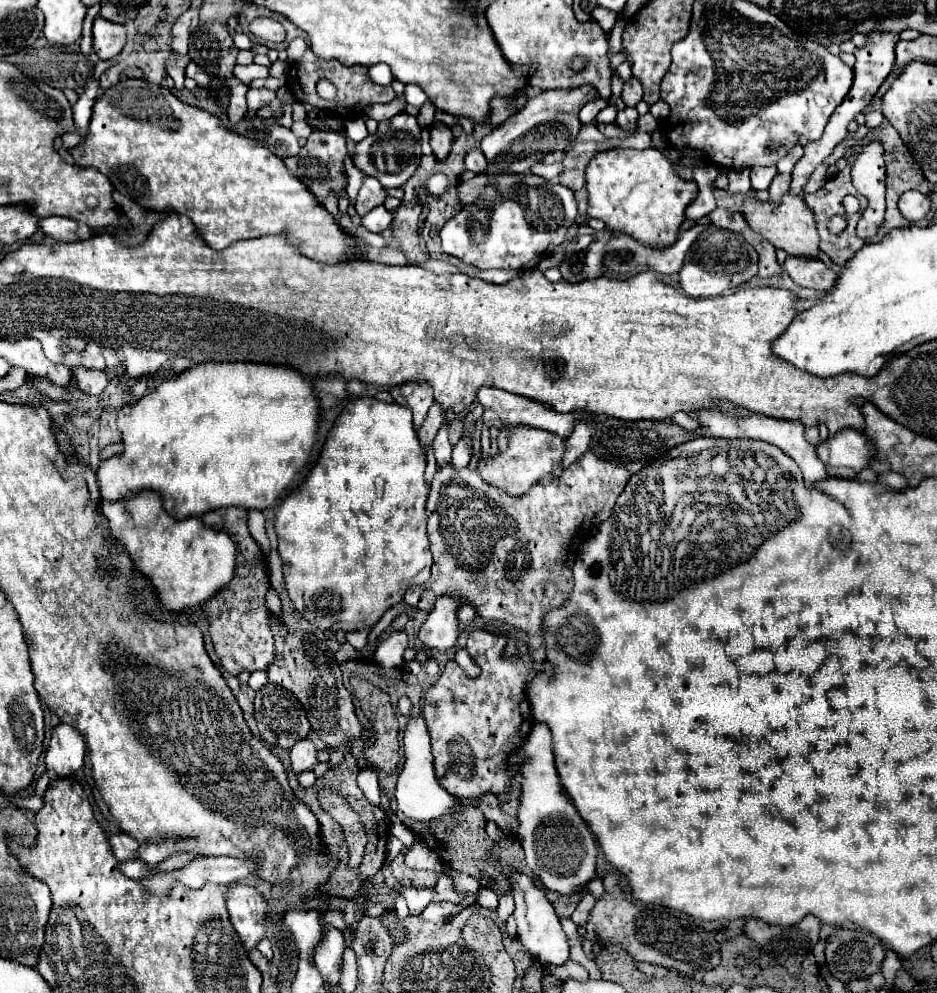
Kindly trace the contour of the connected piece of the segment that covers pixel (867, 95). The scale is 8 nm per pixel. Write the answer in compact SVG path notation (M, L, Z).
M873 31L873 33L869 33L867 37L869 37L867 45L855 49L857 61L855 61L855 81L853 81L853 89L849 91L849 95L845 97L845 101L833 111L833 117L829 119L823 137L821 137L819 141L809 141L809 143L805 145L805 155L803 155L803 159L801 159L801 161L795 165L795 169L793 169L793 183L791 183L791 193L793 193L793 195L801 195L803 185L807 183L809 175L813 173L813 169L815 169L817 165L821 165L825 157L831 155L831 151L835 149L835 145L839 145L839 143L843 141L843 137L847 137L847 125L849 125L849 121L853 121L855 115L857 115L859 111L863 111L863 109L871 103L873 95L877 93L877 89L881 87L881 83L885 81L885 77L891 73L891 69L893 69L893 65L895 65L895 45L897 45L897 41L899 41L899 35L897 35L897 33L891 33L891 31Z

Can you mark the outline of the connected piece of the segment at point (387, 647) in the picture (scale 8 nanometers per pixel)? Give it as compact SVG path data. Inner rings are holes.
M397 631L391 637L387 637L381 645L379 645L379 653L377 653L377 663L381 667L401 667L403 665L403 651L407 649L407 635Z

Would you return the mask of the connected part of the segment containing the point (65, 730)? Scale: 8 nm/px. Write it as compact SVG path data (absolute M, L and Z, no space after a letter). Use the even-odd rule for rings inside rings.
M59 725L53 729L49 749L45 753L45 765L61 779L71 777L83 767L83 753L83 737L71 725Z

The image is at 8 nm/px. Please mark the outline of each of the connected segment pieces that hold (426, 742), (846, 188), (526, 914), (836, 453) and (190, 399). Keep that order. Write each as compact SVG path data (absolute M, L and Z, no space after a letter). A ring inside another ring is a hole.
M423 715L411 717L411 721L407 723L405 733L403 733L403 743L405 743L403 749L405 749L407 761L403 765L403 771L397 781L397 791L395 791L399 811L403 811L411 819L429 821L429 819L439 817L439 813L451 813L453 809L457 809L457 799L453 795L445 793L445 789L439 785L439 781L435 777L433 755L431 755L431 737L429 737Z
M837 173L835 177L827 179L827 183L817 193L807 195L807 207L813 211L815 223L821 223L821 221L827 223L827 219L835 213L845 215L845 209L841 205L845 195L857 195L849 175L845 173Z
M513 873L511 889L515 897L515 921L517 921L517 939L525 945L525 949L543 965L565 965L569 961L569 945L567 937L561 929L559 917L553 911L553 905L547 901L545 893L523 873Z
M845 429L835 437L829 437L817 447L817 455L825 465L831 467L849 467L855 473L861 473L875 461L877 449L863 435L863 431Z
M203 363L203 365L197 365L193 369L187 369L179 375L165 379L153 393L145 395L133 405L125 405L119 411L117 427L123 435L123 453L99 463L99 469L97 469L99 489L101 489L101 495L109 501L123 501L125 497L139 493L139 491L157 491L159 495L165 493L163 507L173 519L201 517L201 513L209 513L209 511L215 511L221 507L233 507L233 505L265 511L273 507L287 493L297 473L305 467L307 457L317 437L317 427L319 427L317 423L319 423L319 401L313 393L313 383L309 377L305 377L297 369L281 369L277 365L257 365L257 363Z

